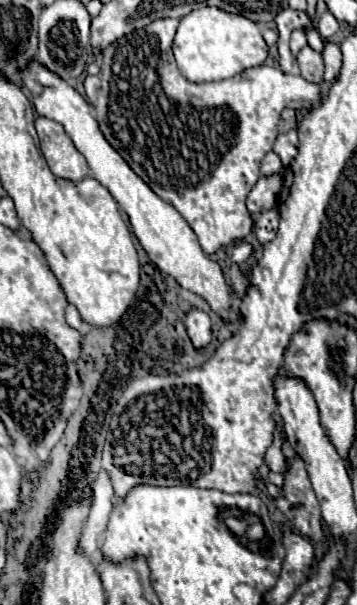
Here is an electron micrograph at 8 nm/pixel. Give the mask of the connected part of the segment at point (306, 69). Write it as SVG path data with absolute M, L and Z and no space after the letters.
M310 46L302 48L296 56L298 66L300 66L300 76L308 82L322 84L322 74L324 74L324 60L322 54L314 52Z

